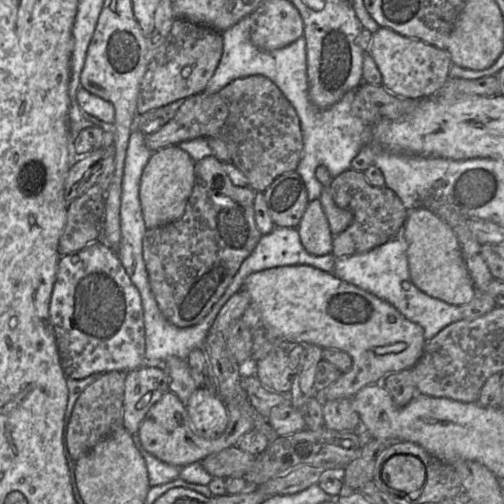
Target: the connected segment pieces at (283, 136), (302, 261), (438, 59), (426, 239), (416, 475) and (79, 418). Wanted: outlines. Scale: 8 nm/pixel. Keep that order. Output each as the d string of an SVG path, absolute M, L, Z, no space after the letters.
M263 75L238 78L218 92L201 92L185 98L165 125L145 137L145 145L153 153L198 137L222 140L230 153L230 162L245 175L248 186L258 193L263 193L277 177L295 172L303 151L302 130L295 108L278 86Z
M275 227L269 234L262 235L254 251L243 261L229 286L242 289L246 278L266 269L308 265L326 273L333 273L335 257L310 255L303 248L295 228Z
M379 27L372 34L368 52L381 72L382 85L402 98L432 97L447 80L452 65L450 54L446 49L403 36L387 27Z
M425 208L408 212L402 237L407 243L407 259L411 281L429 297L447 304L462 306L477 295L474 283L462 257L458 239L452 229Z
M396 454L384 463L381 478L389 488L409 495L423 486L426 468L422 461L413 455Z
M112 371L102 374L88 385L76 400L64 439L74 461L87 455L101 440L123 427L123 401L127 372Z

